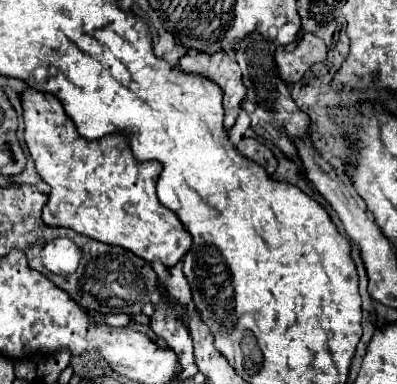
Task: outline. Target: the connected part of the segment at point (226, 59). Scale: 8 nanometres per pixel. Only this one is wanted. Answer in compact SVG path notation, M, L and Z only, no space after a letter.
M188 52L180 58L178 68L186 74L198 74L216 82L224 92L224 128L230 130L238 118L240 102L244 100L244 84L240 80L240 66L228 52L204 54Z

